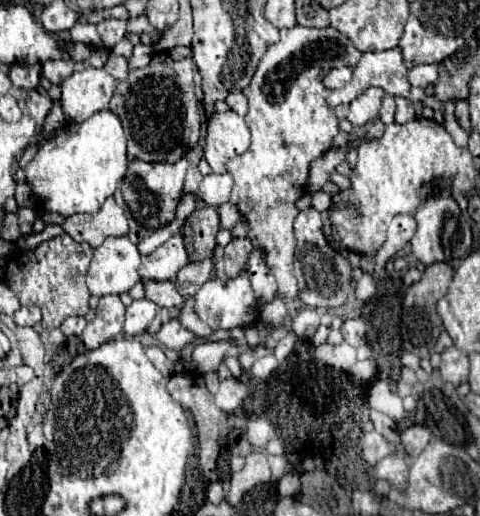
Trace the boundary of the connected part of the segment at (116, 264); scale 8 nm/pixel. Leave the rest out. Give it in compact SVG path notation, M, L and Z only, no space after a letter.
M128 236L106 238L102 246L94 250L90 270L86 274L88 290L94 296L128 292L138 280L140 252Z

